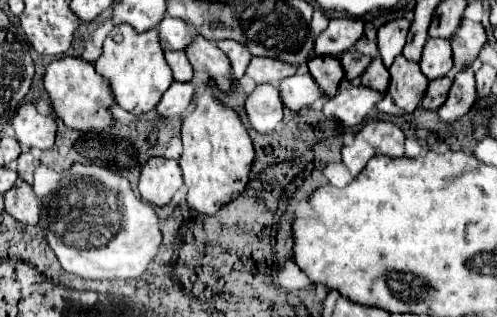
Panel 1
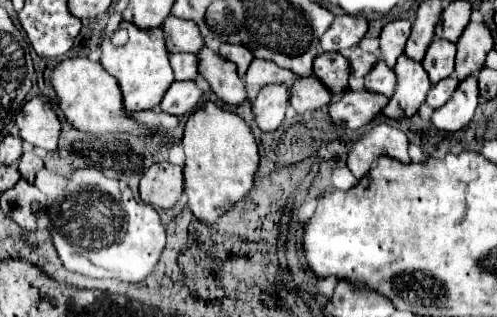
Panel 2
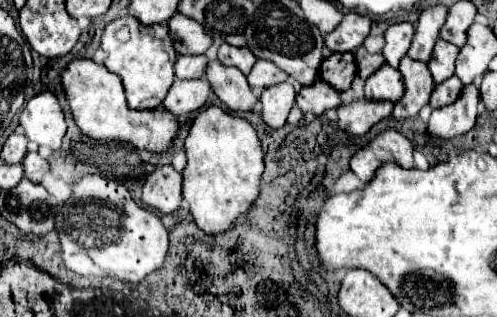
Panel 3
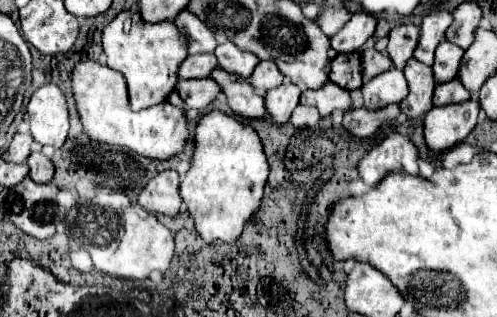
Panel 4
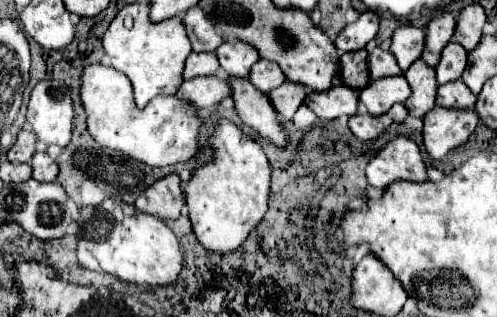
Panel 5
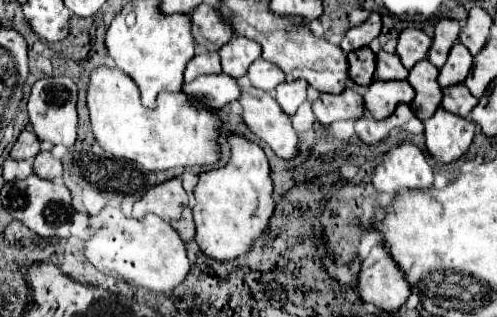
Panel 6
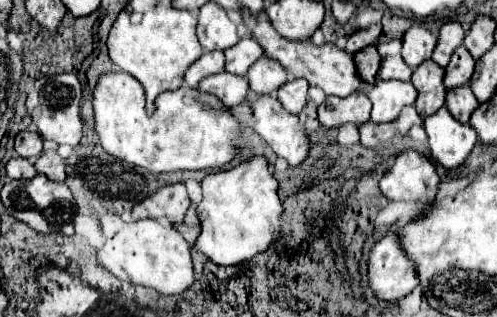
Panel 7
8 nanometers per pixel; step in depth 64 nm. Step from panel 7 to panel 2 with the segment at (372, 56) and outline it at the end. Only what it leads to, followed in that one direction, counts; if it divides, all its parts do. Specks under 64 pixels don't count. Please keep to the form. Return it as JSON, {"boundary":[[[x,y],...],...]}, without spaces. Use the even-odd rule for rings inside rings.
{"boundary":[[[336,52],[320,54],[314,64],[314,76],[320,78],[320,82],[326,84],[328,90],[332,90],[332,94],[344,92],[348,86],[348,78],[350,78],[348,58]]]}

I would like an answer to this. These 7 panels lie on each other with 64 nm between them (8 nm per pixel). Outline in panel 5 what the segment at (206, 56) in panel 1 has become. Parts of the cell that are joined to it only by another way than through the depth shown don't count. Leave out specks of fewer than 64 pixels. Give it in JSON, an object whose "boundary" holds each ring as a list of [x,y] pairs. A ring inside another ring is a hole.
{"boundary":[[[228,78],[228,82],[232,84],[236,112],[240,120],[252,126],[262,138],[270,140],[276,148],[284,150],[288,144],[288,134],[280,114],[270,104],[270,96],[254,88],[246,78],[242,80]]]}

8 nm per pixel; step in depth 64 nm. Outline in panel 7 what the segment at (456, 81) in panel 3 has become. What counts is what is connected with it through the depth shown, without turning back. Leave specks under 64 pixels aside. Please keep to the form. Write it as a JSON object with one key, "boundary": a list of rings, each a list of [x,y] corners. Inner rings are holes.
{"boundary":[[[468,86],[464,88],[454,88],[454,90],[448,90],[448,100],[446,100],[446,108],[450,110],[450,114],[462,122],[462,124],[468,124],[472,112],[480,106],[480,102],[476,100],[476,96],[472,94],[472,90]]]}

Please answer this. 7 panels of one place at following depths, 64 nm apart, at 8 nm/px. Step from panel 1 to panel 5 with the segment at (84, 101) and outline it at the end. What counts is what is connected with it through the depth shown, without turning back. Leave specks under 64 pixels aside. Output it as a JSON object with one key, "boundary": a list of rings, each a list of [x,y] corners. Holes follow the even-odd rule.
{"boundary":[[[92,64],[92,66],[84,68],[80,92],[82,92],[84,110],[88,114],[88,132],[100,146],[110,146],[112,150],[118,150],[148,166],[170,166],[170,164],[178,164],[178,162],[190,162],[192,158],[196,158],[196,154],[200,150],[198,136],[200,136],[202,120],[194,112],[194,106],[184,102],[182,98],[156,96],[152,100],[152,104],[148,104],[146,108],[138,108],[134,104],[134,92],[132,92],[132,84],[130,84],[128,76],[124,76],[122,72],[118,72],[110,66],[104,66],[104,64]]]}

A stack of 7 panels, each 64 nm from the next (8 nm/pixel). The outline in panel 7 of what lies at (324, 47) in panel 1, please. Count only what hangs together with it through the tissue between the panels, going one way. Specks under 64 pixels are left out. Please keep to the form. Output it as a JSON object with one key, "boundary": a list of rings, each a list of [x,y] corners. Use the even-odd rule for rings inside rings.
{"boundary":[[[374,24],[374,26],[368,26],[368,28],[356,30],[356,32],[348,38],[346,52],[348,52],[348,54],[356,54],[356,52],[360,52],[360,50],[366,48],[366,46],[376,44],[380,32],[382,32],[382,26],[380,26],[380,24]]]}

